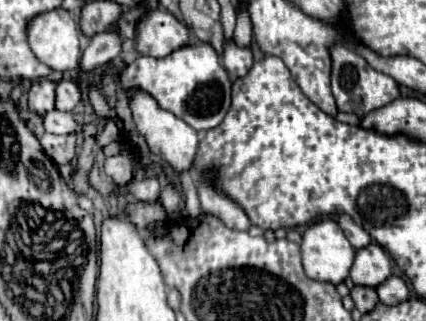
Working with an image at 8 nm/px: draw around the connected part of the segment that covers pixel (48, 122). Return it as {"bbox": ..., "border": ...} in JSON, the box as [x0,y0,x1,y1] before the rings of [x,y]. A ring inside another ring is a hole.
{"bbox":[43,110,77,134],"border":[[[61,110],[47,112],[43,116],[43,126],[51,134],[67,134],[67,132],[77,130],[77,122],[73,120],[73,116],[69,112],[61,112]]]}

